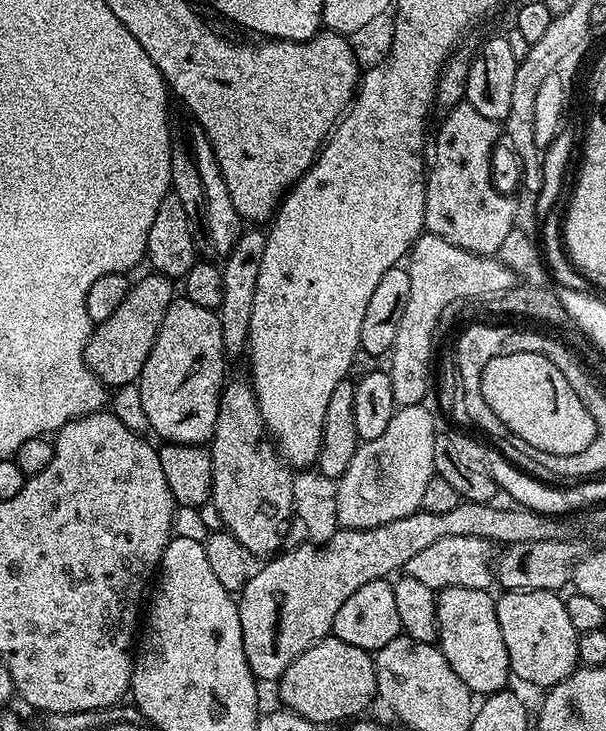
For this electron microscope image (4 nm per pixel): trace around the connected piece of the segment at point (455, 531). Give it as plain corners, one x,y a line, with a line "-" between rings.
461,502
458,506
454,506
454,510
446,510
446,514
430,514
423,510
410,514
406,518
398,518
394,522
386,522
377,528
346,528
337,531
322,546
317,546
312,542
297,543
295,546
289,547
290,550
281,551
279,554
273,555
271,558
265,559
260,569
258,567
248,577
244,588
238,593
238,618
242,622
242,646
246,650
246,662
250,666
252,675
257,681
272,680
279,681
280,675
286,670
286,666
290,666
290,662
294,662
294,658
301,656
306,650
310,650
310,646
314,646
318,641
325,640
332,631
332,623
334,622
334,614
338,614
338,610
342,607
342,602
346,602
346,598
350,598
350,594
354,594
354,590
358,590
362,586
366,586
366,582
374,582
375,580
388,580
393,574
399,573
405,569
410,562
410,558
414,558
414,554
418,554
418,550
426,550
426,546
431,546
434,542
438,542
438,538
450,538
451,536
473,536
474,538
482,538
483,540
491,540
493,545
507,546
509,544
522,544
526,542
546,542
547,540
567,540
570,533
563,523
563,519
552,516
544,516
540,512
531,512
529,508
519,506
508,506
512,508
499,508
499,503
479,504
478,502

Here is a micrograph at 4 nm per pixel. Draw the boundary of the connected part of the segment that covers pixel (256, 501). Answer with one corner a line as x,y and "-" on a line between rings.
247,379
232,380
225,383
220,393
220,409
218,422
210,441
212,453
212,498
211,507
216,507
223,527
238,540
249,557
268,558
281,551
285,543
290,521
294,516
293,504
294,486
292,479
294,472
284,463
276,445
266,438
266,429
262,422
260,407
256,395
252,393
252,385

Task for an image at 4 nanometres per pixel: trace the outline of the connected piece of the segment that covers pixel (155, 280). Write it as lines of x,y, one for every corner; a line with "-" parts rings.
148,274
145,280
131,285
118,310
106,318
106,322
95,325
88,345
84,347
84,361
109,389
121,388
124,384
136,384
140,379
142,366
146,366
146,358
150,358
150,350
154,346
154,338
158,338
158,330
162,326
162,318
166,318
166,310
170,310
174,293
173,281
159,274

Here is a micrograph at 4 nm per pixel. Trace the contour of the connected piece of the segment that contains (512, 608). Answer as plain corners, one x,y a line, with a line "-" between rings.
508,590
503,595
496,600
496,613
506,654
510,654
512,676
537,684
540,690
561,684
578,667
578,634
566,614
564,600
546,590

